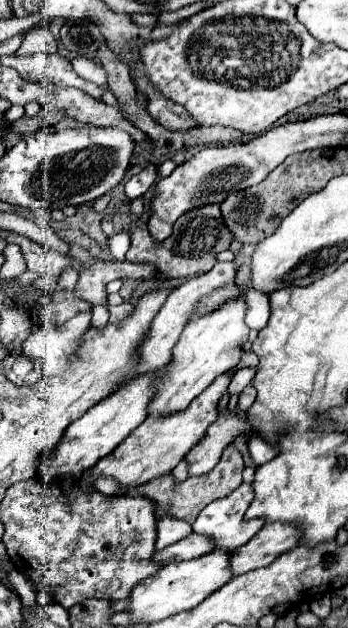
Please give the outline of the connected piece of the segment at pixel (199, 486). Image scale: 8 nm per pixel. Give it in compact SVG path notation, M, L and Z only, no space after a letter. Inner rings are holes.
M231 444L225 448L219 464L203 474L203 476L189 476L187 480L183 482L175 482L173 474L167 474L163 478L157 478L157 480L151 480L147 482L147 486L137 486L135 490L119 490L119 482L115 482L115 478L95 478L93 486L95 490L103 492L103 494L109 494L109 496L145 496L149 498L151 502L155 502L155 516L161 518L165 514L169 514L171 518L179 518L179 520L185 520L189 524L195 522L197 514L213 500L217 498L223 498L227 494L231 494L235 488L241 486L241 472L243 472L243 458L241 458L241 452Z

